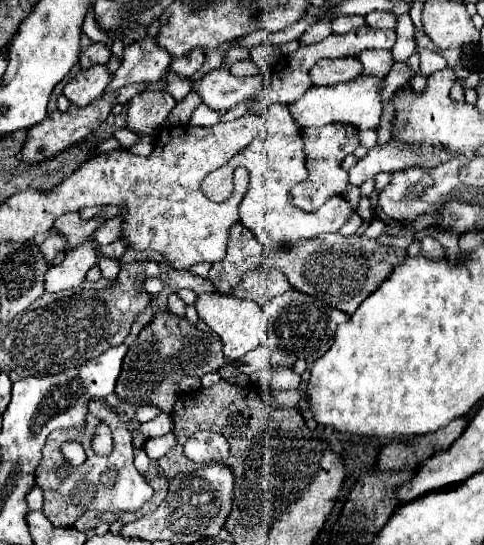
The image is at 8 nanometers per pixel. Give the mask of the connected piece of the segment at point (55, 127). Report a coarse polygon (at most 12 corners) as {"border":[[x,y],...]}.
{"border":[[129,84],[89,106],[51,112],[27,132],[23,160],[41,162],[87,138],[115,104],[147,84]]}

